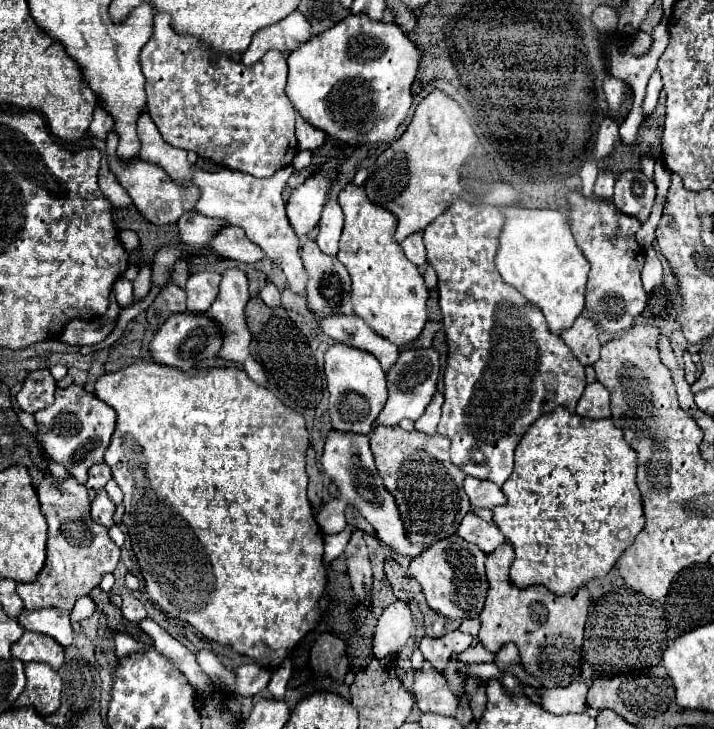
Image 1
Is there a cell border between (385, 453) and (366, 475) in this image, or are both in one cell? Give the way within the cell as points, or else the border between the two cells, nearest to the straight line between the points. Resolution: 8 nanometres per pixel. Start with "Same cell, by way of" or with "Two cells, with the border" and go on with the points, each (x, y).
Two cells, with the border (369, 434), (371, 452), (374, 456), (377, 472), (383, 478), (384, 485), (388, 488), (389, 494), (395, 499), (401, 518)

